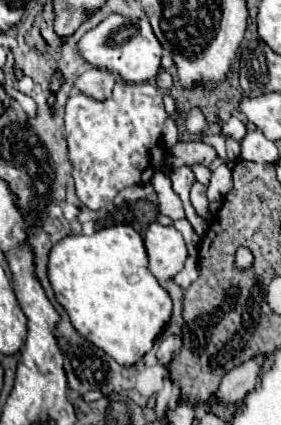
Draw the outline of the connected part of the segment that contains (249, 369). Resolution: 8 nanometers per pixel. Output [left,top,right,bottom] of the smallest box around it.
[217,354,265,402]

